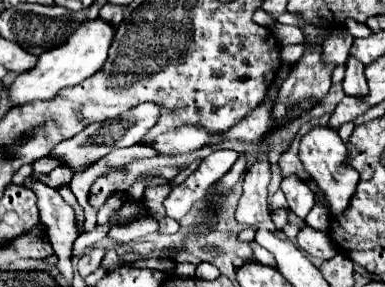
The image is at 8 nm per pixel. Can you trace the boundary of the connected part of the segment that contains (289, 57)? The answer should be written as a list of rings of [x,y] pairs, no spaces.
[[[295,44],[295,46],[283,46],[281,48],[281,64],[283,66],[293,66],[299,56],[303,54],[303,44]]]

